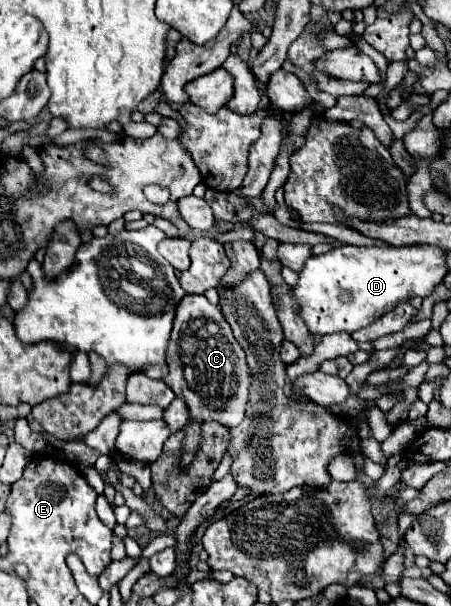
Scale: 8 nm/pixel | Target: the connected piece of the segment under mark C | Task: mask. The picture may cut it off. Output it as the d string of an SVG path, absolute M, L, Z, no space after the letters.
M185 295L177 305L167 365L169 375L163 381L187 403L191 421L215 419L225 427L235 427L243 421L251 385L245 351L241 351L241 345L233 337L231 325L225 321L219 307L211 305L205 295Z

